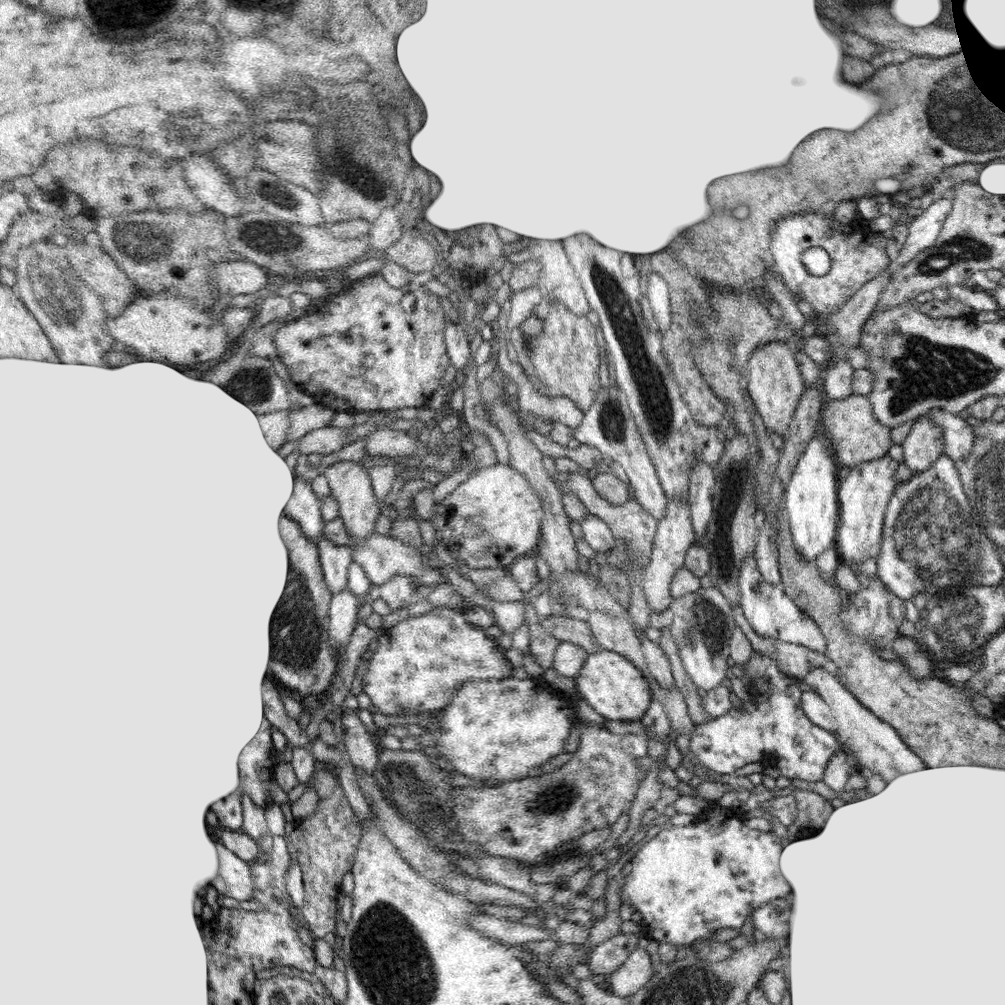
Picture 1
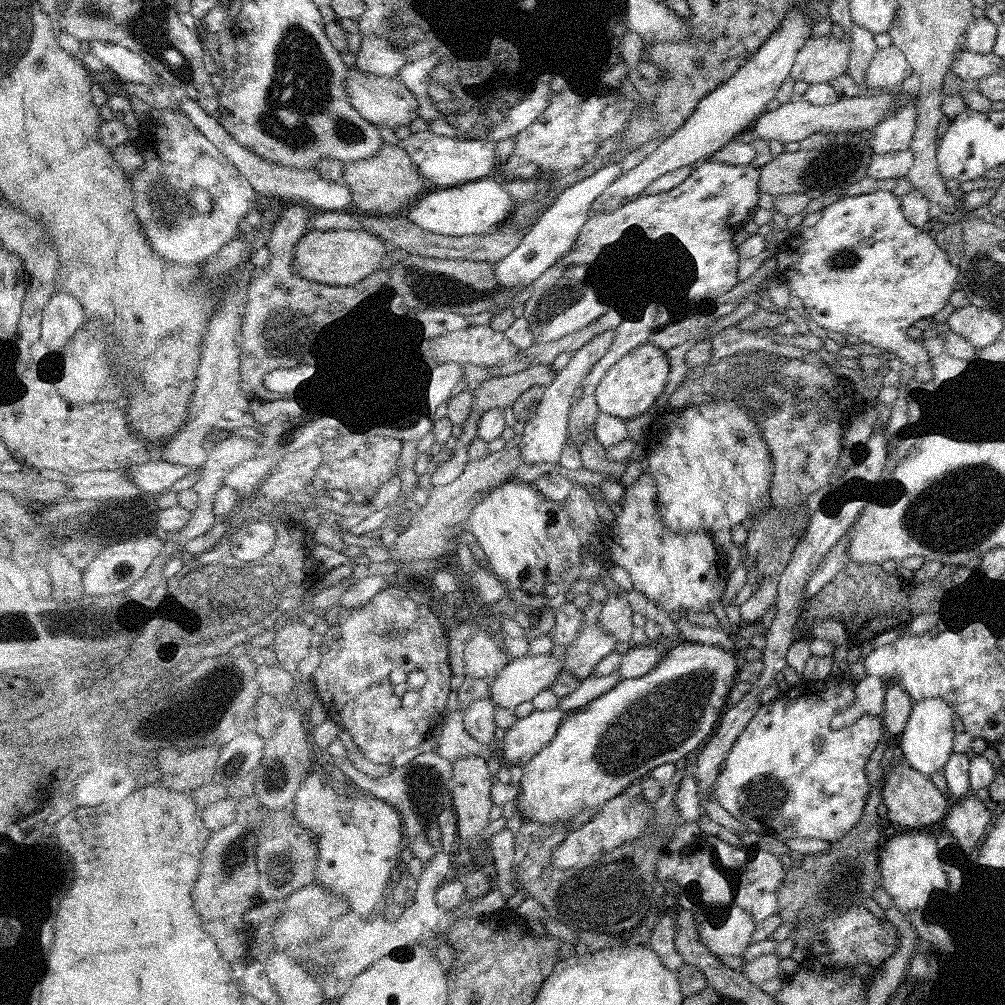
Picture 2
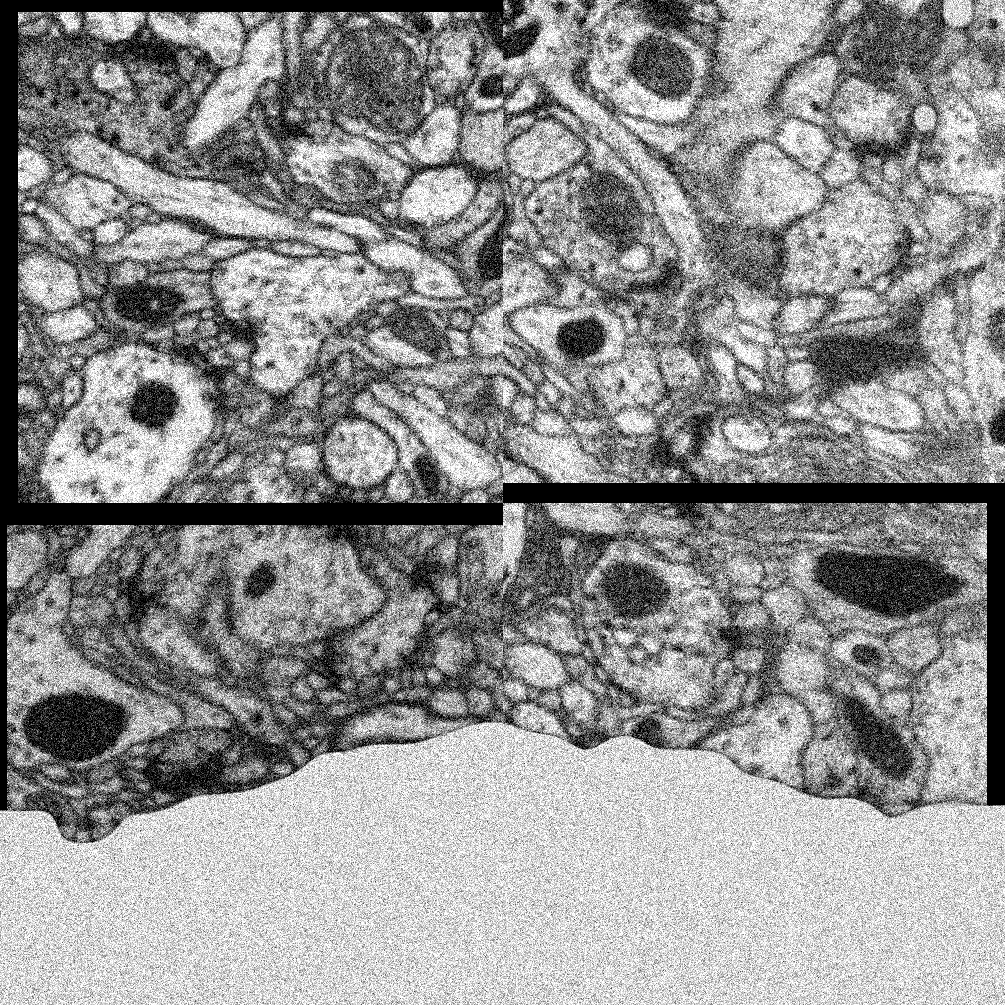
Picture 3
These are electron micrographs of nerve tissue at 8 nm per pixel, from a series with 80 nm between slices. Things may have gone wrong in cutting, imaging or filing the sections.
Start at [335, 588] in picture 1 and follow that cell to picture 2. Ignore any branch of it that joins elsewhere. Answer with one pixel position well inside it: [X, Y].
[594, 686]

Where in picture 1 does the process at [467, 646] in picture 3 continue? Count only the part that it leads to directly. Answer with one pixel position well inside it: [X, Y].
[398, 593]

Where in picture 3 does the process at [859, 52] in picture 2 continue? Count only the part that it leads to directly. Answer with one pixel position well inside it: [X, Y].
[67, 235]

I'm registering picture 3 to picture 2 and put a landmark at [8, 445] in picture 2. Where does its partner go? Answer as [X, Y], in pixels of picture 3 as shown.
[910, 237]

